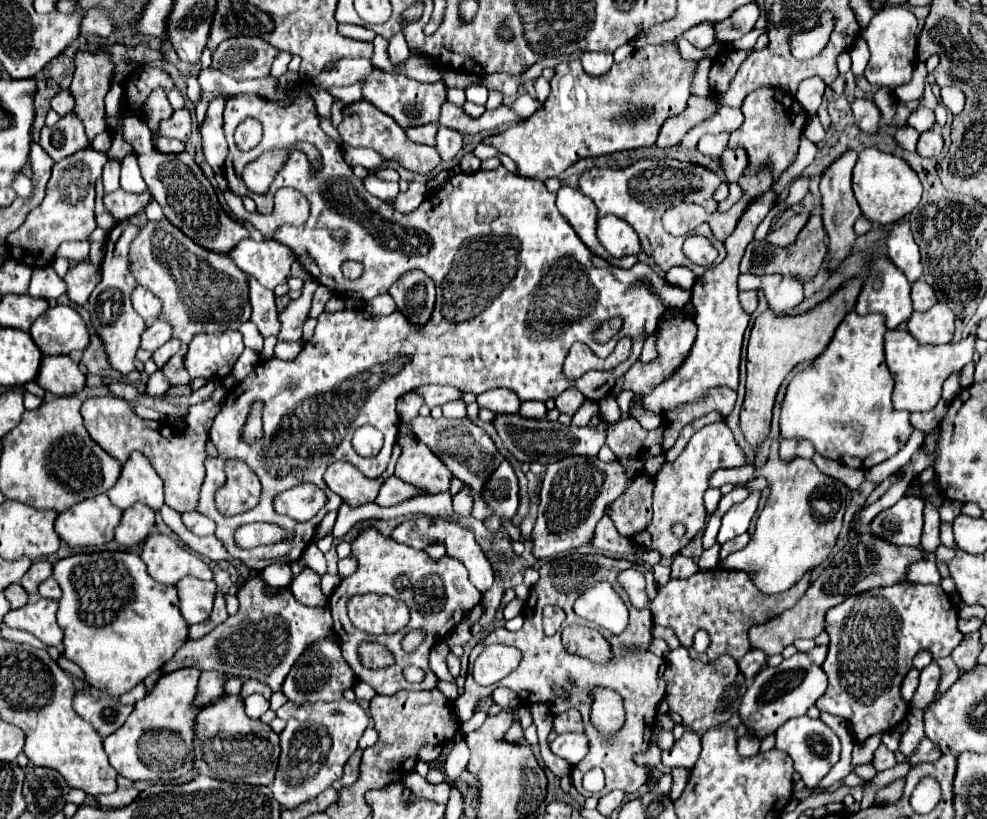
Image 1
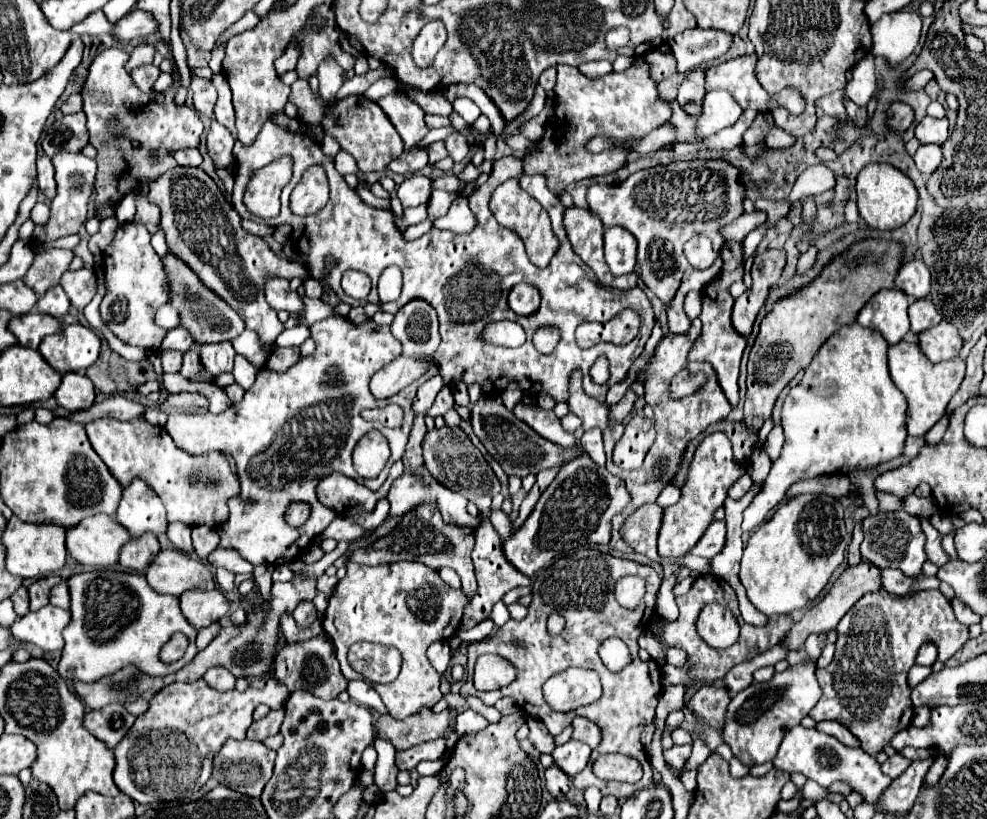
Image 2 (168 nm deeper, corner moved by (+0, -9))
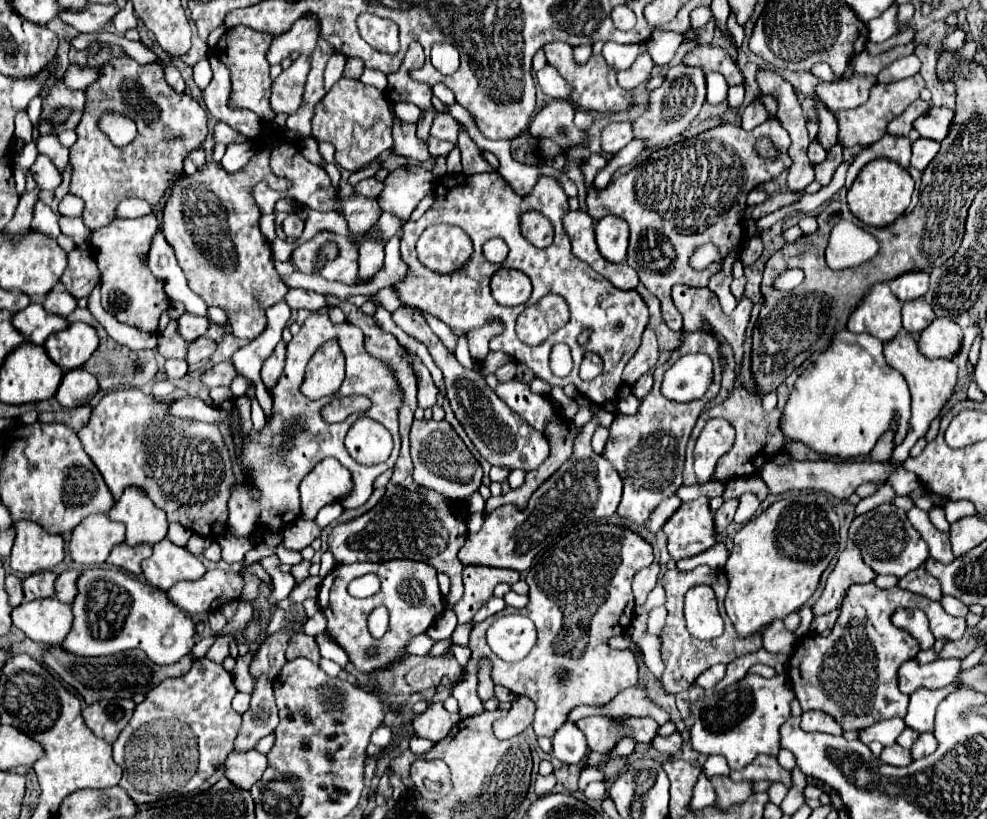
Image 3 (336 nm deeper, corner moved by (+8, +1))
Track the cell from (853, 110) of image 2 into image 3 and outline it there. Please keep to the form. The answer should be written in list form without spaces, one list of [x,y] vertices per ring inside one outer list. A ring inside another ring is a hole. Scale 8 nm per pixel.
[[[853,73],[847,79],[819,83],[815,87],[815,97],[829,111],[855,109],[855,107],[863,105],[869,99],[869,91],[871,91],[873,83],[877,83],[877,77]]]

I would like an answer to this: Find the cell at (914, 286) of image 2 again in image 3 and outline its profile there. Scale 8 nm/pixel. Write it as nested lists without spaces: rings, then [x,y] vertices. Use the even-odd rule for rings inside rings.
[[[917,271],[913,275],[901,275],[901,279],[893,279],[893,283],[889,283],[889,289],[901,303],[923,297],[927,293],[927,287],[929,287],[927,271]]]

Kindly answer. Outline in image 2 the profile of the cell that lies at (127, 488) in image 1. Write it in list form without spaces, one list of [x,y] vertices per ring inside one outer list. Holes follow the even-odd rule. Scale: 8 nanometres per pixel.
[[[135,477],[131,485],[123,489],[115,519],[125,525],[133,537],[147,531],[159,535],[167,529],[165,505],[141,477]]]

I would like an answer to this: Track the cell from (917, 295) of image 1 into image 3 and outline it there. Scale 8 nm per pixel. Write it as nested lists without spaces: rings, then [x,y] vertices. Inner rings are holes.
[[[915,299],[903,305],[903,329],[907,333],[921,333],[935,319],[933,307],[925,299]]]

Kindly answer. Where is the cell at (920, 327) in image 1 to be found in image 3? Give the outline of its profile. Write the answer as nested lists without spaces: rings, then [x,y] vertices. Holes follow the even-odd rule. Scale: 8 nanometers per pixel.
[[[939,317],[921,333],[919,351],[927,359],[939,359],[939,357],[951,359],[959,351],[961,339],[963,339],[961,327],[947,317]]]

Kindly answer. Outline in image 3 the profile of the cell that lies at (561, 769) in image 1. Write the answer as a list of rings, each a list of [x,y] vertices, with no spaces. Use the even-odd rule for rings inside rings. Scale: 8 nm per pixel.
[[[554,774],[548,776],[538,775],[534,784],[534,790],[538,796],[547,795],[547,793],[552,792],[556,782],[557,780]]]

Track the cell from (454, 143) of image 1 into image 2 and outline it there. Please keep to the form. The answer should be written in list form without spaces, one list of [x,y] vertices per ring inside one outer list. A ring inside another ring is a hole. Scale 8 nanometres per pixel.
[[[451,135],[445,139],[445,147],[449,151],[449,157],[455,161],[455,163],[461,163],[467,153],[469,153],[469,143],[463,135]]]

